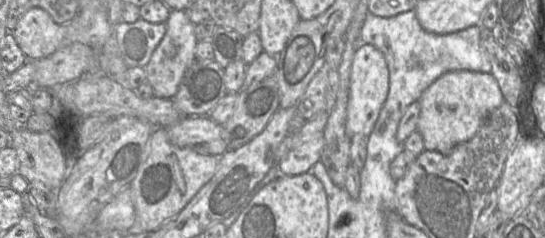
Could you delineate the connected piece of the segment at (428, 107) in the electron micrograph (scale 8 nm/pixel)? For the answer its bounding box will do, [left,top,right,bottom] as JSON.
[417,70,505,154]

